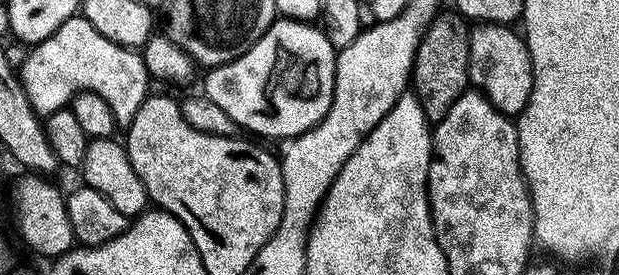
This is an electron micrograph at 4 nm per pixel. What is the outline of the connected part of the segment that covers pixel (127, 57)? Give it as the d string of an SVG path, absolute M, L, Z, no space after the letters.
M83 17L66 21L66 25L62 25L62 29L54 33L54 37L39 44L29 54L28 60L20 70L20 78L33 109L42 119L65 110L77 95L93 91L106 101L110 109L114 109L117 124L127 129L131 127L134 117L138 117L138 109L142 109L142 105L150 97L150 90L148 91L150 76L144 64L143 54L137 53L130 47L120 47L114 41L102 37L102 33L98 33L98 29L94 29L94 25L90 25L90 21Z

